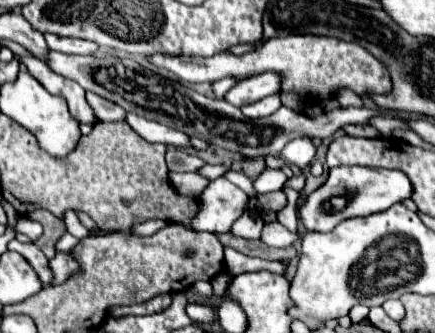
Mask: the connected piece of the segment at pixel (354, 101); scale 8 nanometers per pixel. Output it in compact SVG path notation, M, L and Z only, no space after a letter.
M349 89L339 90L335 97L342 107L362 107L364 105L362 97Z

